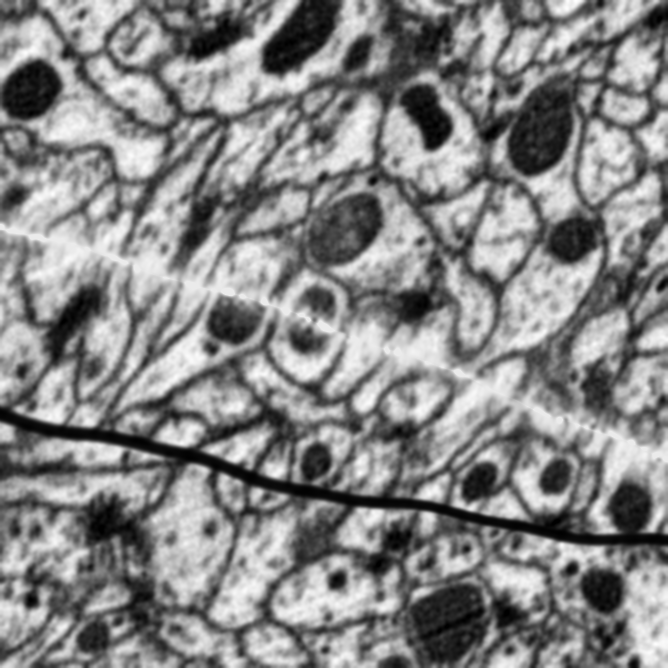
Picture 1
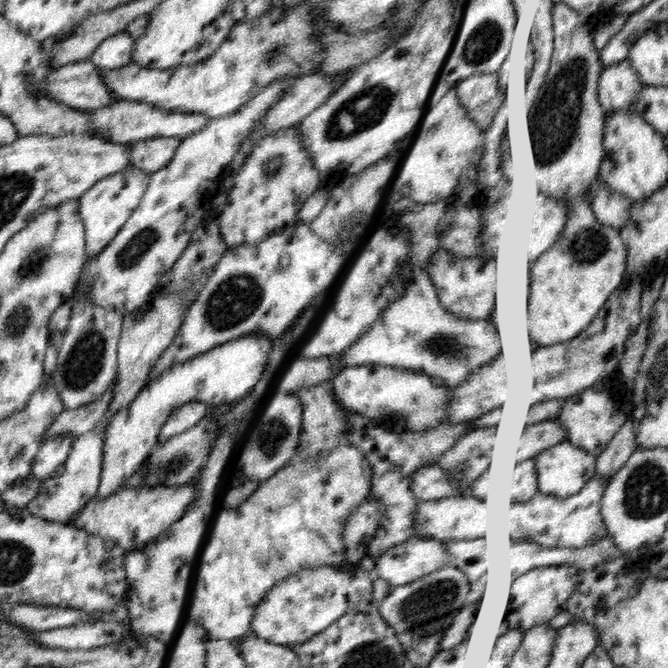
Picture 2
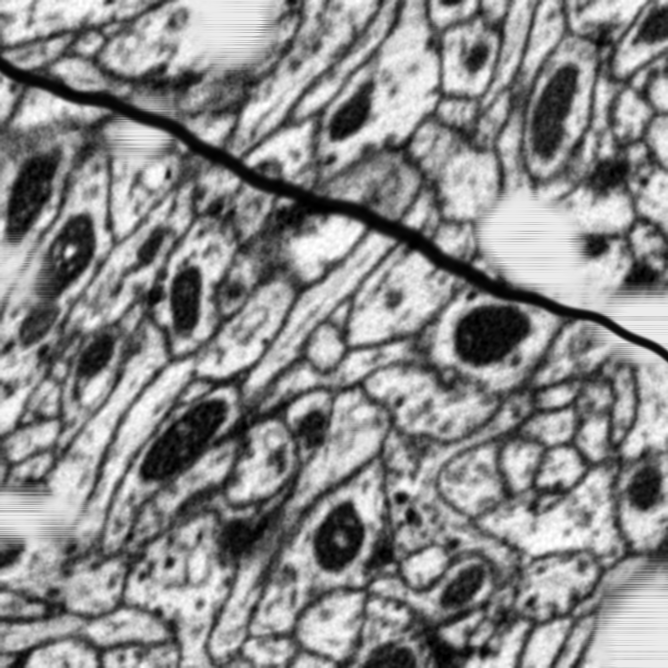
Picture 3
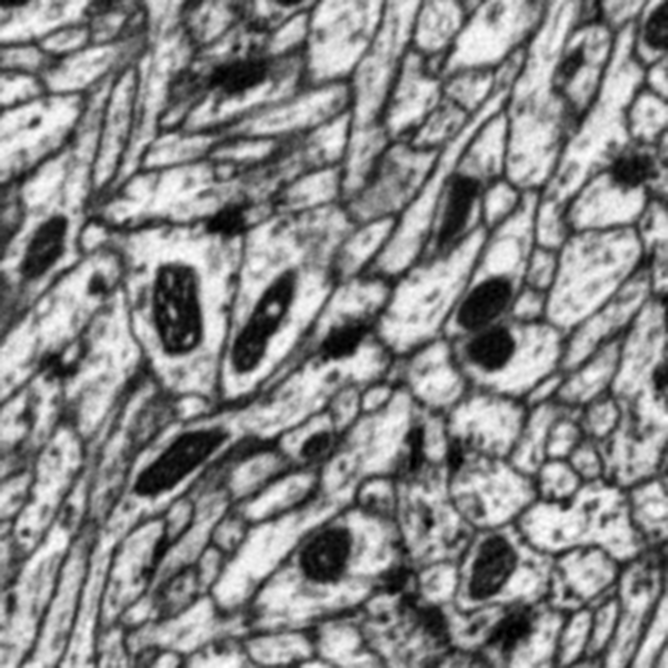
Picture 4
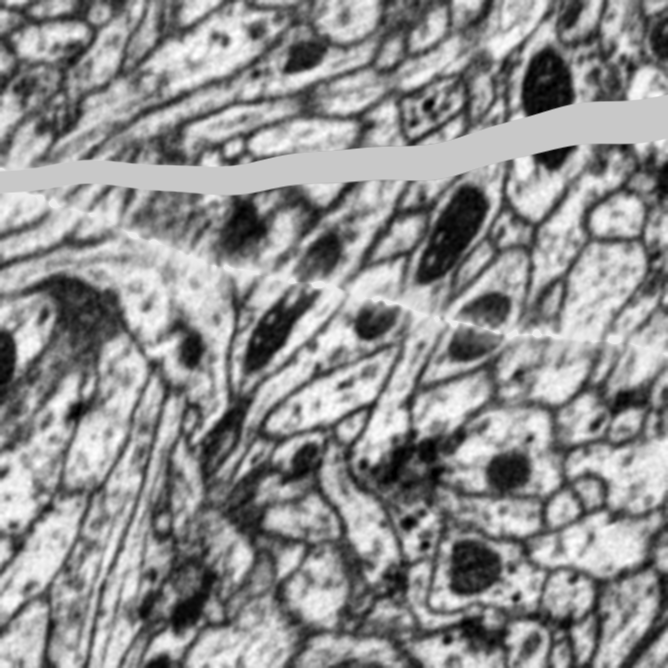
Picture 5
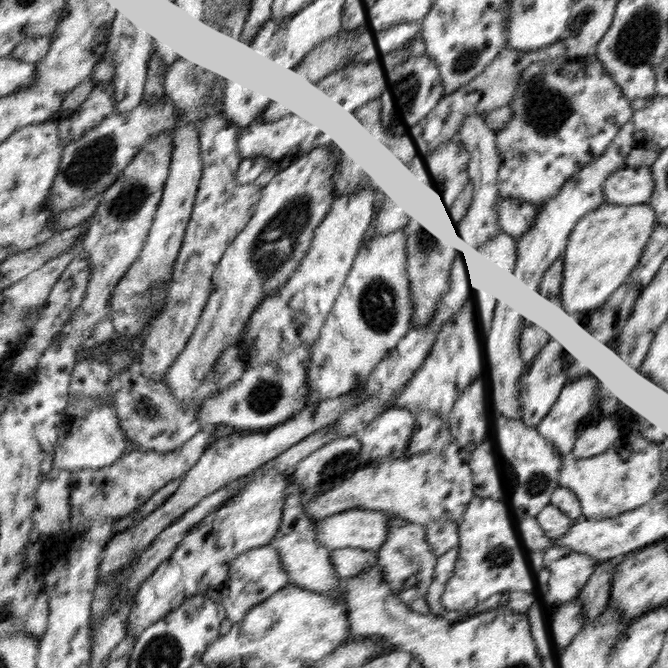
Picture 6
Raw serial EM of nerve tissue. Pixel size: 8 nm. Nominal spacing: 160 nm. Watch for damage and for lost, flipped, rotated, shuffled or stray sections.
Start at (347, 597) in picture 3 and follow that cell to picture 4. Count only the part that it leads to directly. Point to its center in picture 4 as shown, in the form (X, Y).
(341, 645)

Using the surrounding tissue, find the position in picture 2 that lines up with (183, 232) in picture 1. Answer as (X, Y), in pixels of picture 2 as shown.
(187, 223)

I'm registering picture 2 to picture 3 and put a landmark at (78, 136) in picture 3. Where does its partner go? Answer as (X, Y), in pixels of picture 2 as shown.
(59, 158)

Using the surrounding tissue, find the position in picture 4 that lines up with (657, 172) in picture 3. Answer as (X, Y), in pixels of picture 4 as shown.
(662, 164)

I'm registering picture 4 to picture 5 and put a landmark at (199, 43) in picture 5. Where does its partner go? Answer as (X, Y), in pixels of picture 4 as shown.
(200, 66)

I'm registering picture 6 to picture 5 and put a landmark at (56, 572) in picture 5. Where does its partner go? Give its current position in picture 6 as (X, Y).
(56, 542)

